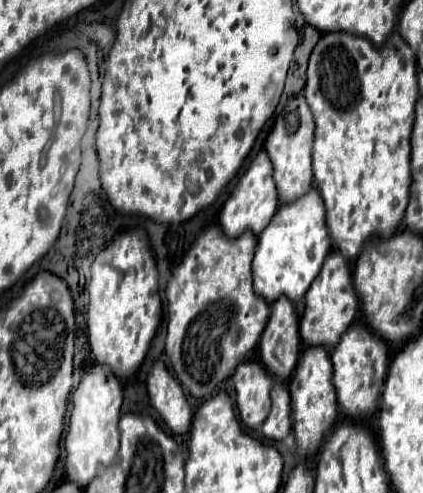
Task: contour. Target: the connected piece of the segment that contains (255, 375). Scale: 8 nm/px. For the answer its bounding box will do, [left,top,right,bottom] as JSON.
[232,361,274,429]

